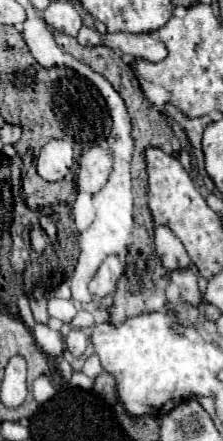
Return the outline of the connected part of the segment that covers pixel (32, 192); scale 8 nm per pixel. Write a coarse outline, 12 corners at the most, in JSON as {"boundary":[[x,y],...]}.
{"boundary":[[27,169],[23,191],[37,211],[55,201],[71,201],[75,185],[47,183]]}

